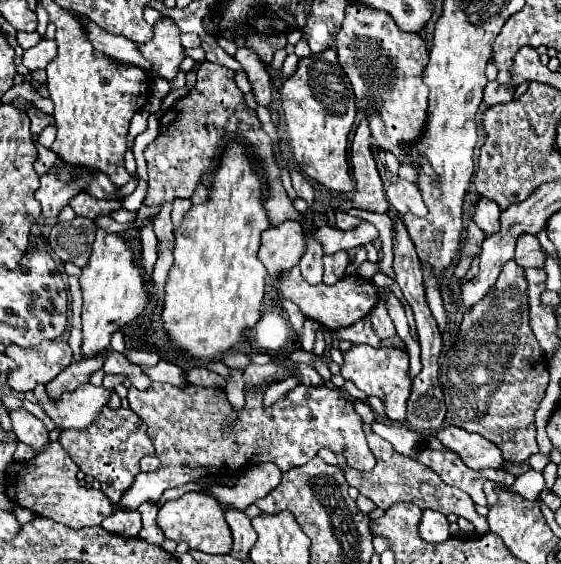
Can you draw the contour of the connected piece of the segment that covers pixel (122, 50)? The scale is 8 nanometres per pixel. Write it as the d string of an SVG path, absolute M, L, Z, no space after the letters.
M86 22L86 30L90 34L90 42L94 42L94 48L104 52L112 60L118 60L124 64L134 64L142 70L151 69L152 65L146 58L142 58L142 54L138 52L138 46L132 40L128 40L124 36L108 34L106 30L92 26L92 22Z

